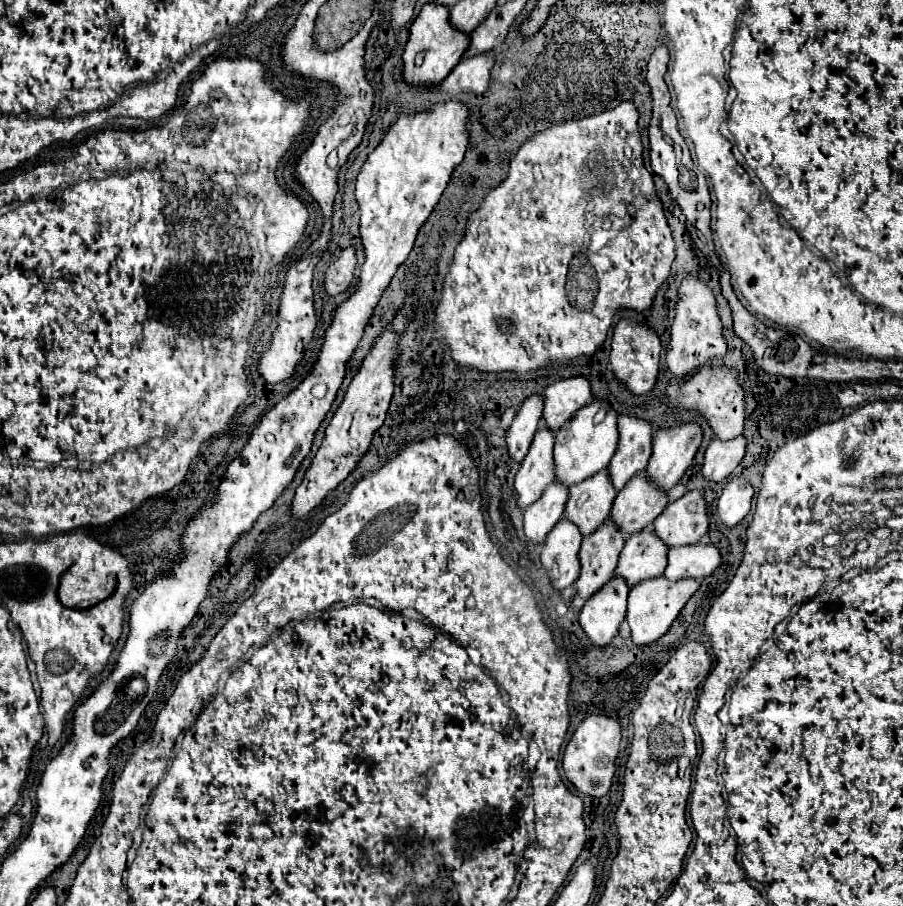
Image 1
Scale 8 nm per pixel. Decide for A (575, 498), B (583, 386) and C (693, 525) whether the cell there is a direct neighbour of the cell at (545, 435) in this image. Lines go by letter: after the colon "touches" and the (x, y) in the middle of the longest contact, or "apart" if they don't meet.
A: apart
B: touches (547, 427)
C: apart

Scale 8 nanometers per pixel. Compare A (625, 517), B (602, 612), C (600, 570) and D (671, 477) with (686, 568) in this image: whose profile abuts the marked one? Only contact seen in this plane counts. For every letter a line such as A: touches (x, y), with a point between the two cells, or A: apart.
A: apart
B: apart
C: apart
D: apart

